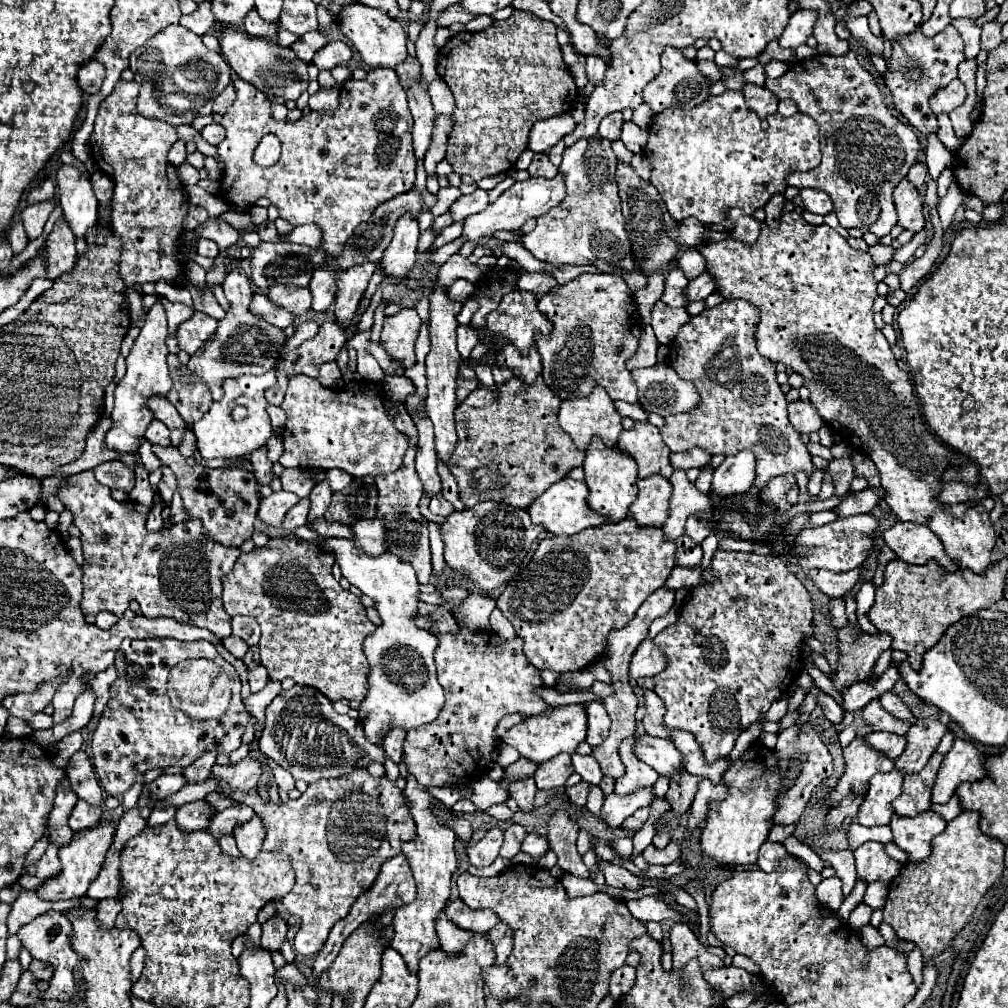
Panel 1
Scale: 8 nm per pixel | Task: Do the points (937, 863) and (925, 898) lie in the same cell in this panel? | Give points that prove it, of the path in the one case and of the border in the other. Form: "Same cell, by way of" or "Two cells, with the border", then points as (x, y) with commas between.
Same cell, by way of (929, 890)

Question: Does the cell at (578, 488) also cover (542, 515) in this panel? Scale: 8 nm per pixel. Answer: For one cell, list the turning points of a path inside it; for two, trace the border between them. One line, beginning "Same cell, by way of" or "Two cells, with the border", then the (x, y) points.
Same cell, by way of (567, 493), (560, 497)

